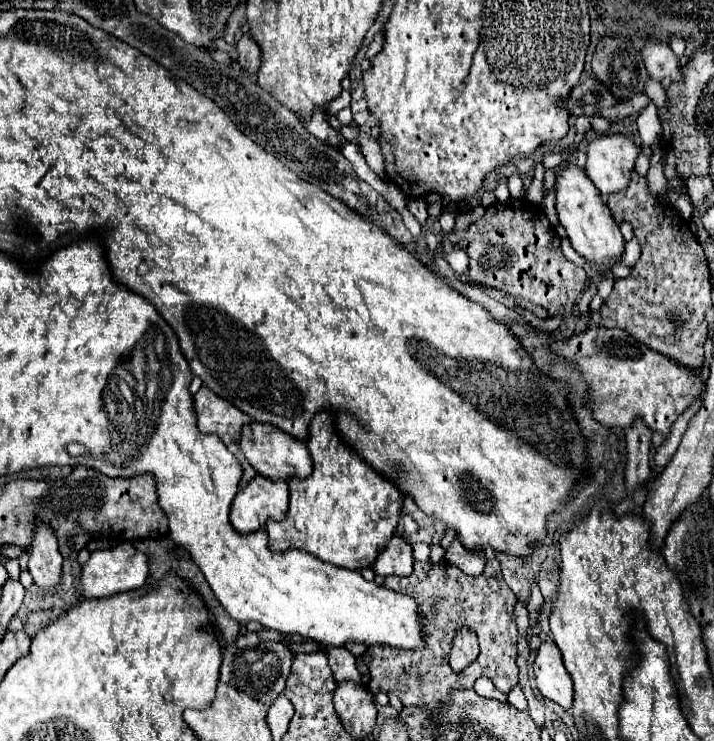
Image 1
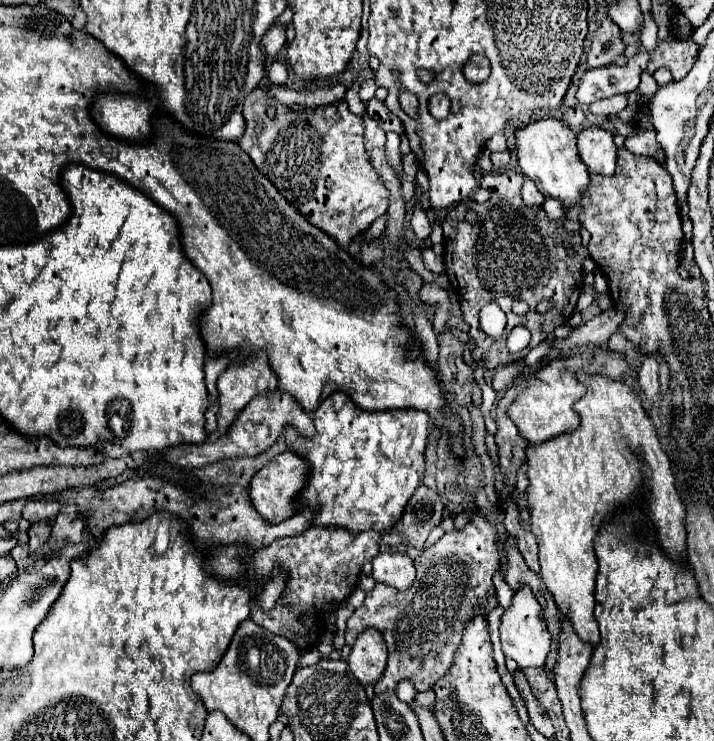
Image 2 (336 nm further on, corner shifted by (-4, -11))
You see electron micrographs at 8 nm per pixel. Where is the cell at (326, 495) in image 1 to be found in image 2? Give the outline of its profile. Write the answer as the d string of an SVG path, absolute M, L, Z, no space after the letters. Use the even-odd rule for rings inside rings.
M334 392L312 412L312 418L316 424L314 438L304 438L292 428L284 430L288 450L304 458L310 466L308 482L296 498L296 512L314 508L312 526L338 526L350 532L388 532L400 520L406 502L420 486L430 416L418 410L364 412L354 406L354 402L344 392Z

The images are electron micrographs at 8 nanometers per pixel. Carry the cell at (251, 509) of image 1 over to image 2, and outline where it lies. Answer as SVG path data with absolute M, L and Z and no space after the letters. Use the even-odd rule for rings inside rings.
M286 450L282 454L278 454L276 458L272 458L264 468L260 468L252 482L250 482L250 500L256 508L256 512L270 524L280 524L286 518L292 516L292 504L296 500L296 494L302 490L304 486L304 478L308 478L308 464L298 458L294 452Z

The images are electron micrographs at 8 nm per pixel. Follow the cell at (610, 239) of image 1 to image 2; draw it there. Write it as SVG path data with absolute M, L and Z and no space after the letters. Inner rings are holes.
M544 118L528 124L516 132L518 138L518 162L522 172L538 186L546 198L558 198L562 206L574 206L580 202L590 184L588 166L580 160L574 132L556 118Z

